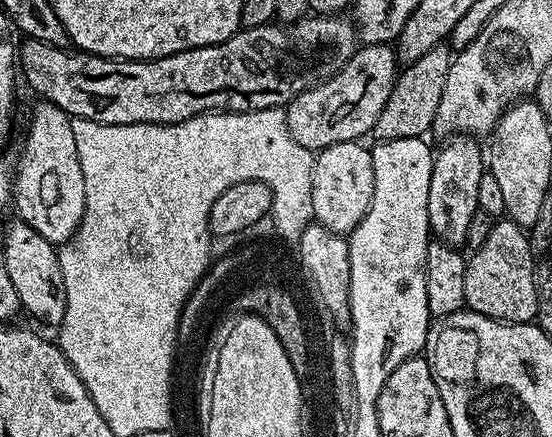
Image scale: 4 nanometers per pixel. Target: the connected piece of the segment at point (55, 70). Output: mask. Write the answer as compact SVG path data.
M306 16L292 24L270 24L259 28L244 28L237 31L227 40L210 46L200 46L194 50L184 50L178 54L172 54L166 58L151 58L148 60L114 60L111 58L100 58L97 54L86 54L78 52L73 48L64 46L52 46L43 44L34 38L25 38L19 46L19 70L25 73L26 82L33 88L34 92L44 101L57 105L71 118L86 118L95 120L99 124L139 124L140 122L182 122L193 118L197 114L208 114L210 112L244 112L247 110L266 110L272 106L278 108L288 107L295 96L299 96L307 88L326 82L333 74L340 72L351 60L353 53L359 49L356 25L345 16Z

